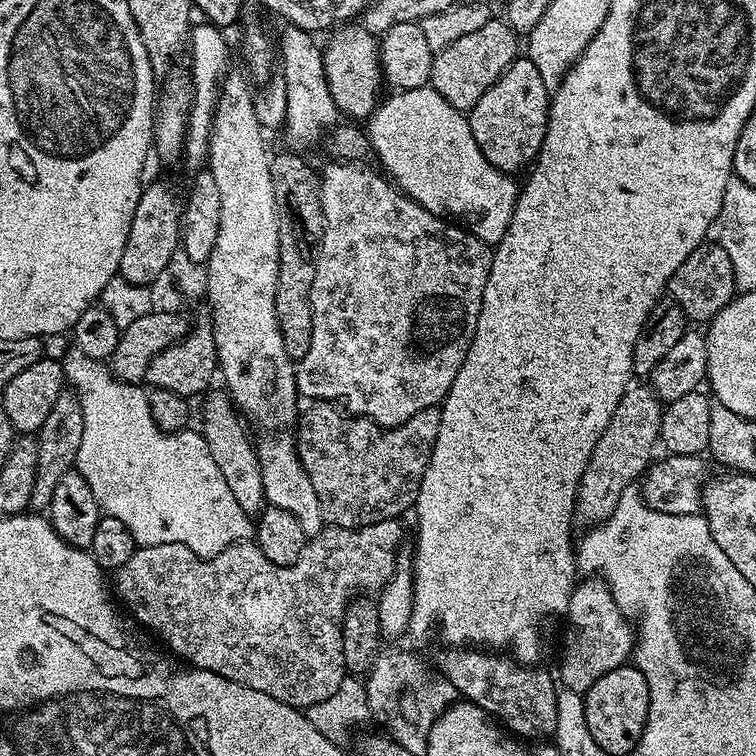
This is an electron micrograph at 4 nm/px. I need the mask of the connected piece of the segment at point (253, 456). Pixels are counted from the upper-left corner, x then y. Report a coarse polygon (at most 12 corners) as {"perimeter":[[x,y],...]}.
{"perimeter":[[209,391],[199,431],[246,513],[266,501],[253,437],[227,391]]}

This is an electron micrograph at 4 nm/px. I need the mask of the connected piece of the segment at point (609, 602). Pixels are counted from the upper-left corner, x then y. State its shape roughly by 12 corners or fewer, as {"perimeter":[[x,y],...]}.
{"perimeter":[[600,578],[577,583],[558,680],[587,692],[634,652]]}

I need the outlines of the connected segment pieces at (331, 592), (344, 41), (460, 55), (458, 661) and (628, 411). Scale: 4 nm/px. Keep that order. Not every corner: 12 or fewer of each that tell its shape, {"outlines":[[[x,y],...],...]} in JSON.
{"outlines":[[[399,519],[298,562],[137,547],[115,595],[185,665],[306,710],[346,674],[348,601]],[[363,26],[323,49],[336,103],[360,122],[378,107],[380,46]],[[488,20],[433,55],[430,86],[459,112],[518,58],[511,24]],[[488,650],[449,652],[465,701],[517,737],[548,738],[558,684]],[[622,394],[576,488],[575,519],[595,526],[653,463],[662,401]]]}

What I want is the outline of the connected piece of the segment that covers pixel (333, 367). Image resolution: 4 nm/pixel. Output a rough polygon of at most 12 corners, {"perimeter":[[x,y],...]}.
{"perimeter":[[319,173],[296,391],[393,428],[450,390],[493,249]]}

